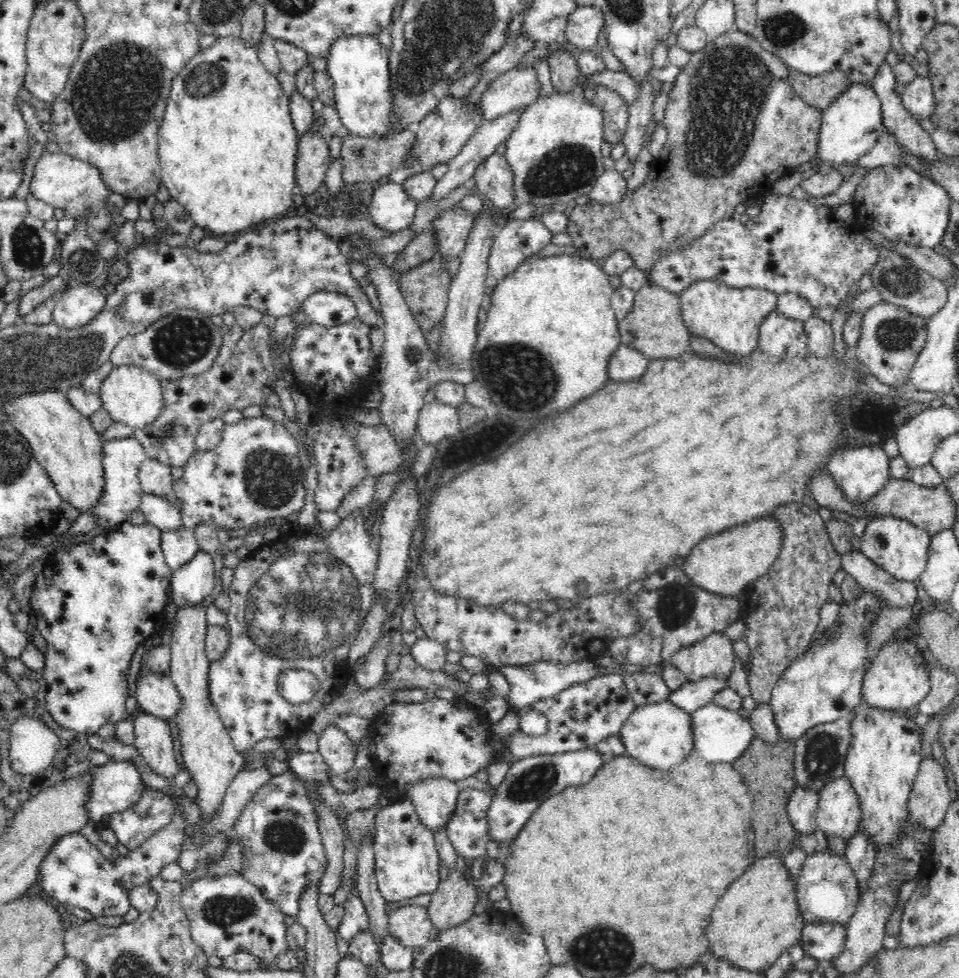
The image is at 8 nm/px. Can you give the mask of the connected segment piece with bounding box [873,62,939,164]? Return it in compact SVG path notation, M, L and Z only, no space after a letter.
M885 62L873 81L873 89L881 100L884 126L894 134L897 142L906 149L906 152L921 158L925 164L939 162L939 150L934 140L903 105L901 96L894 91L897 85L894 68Z

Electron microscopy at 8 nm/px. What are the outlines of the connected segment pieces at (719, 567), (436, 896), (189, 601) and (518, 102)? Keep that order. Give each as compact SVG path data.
M772 514L762 516L702 539L686 557L682 569L696 586L721 597L740 598L746 587L768 572L781 552L782 542L780 524Z
M450 870L431 894L428 914L438 932L464 924L475 912L478 890L471 873Z
M204 550L173 572L171 576L171 596L178 607L206 604L216 586L214 560Z
M516 66L492 80L481 98L483 118L490 121L530 106L542 94L535 68Z

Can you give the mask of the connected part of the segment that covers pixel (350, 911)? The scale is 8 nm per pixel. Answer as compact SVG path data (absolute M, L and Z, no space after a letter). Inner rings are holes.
M354 886L354 889L349 892L348 899L344 904L344 916L336 931L340 938L343 938L346 942L350 942L360 932L364 932L368 928L369 916Z

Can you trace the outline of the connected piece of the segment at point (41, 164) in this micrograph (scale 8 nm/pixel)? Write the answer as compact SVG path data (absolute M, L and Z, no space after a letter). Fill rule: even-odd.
M44 150L35 164L29 192L38 200L63 209L70 220L76 220L80 215L92 210L92 217L86 217L88 227L92 226L94 230L106 232L112 222L104 204L105 198L113 193L109 188L110 186L104 184L99 169L92 164L62 152L52 154Z

